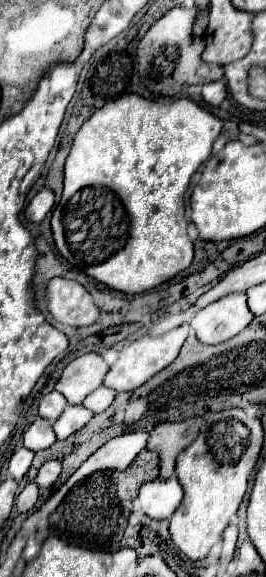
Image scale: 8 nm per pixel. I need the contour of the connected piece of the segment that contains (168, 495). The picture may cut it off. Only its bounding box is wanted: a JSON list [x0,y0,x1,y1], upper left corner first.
[136,478,182,520]

